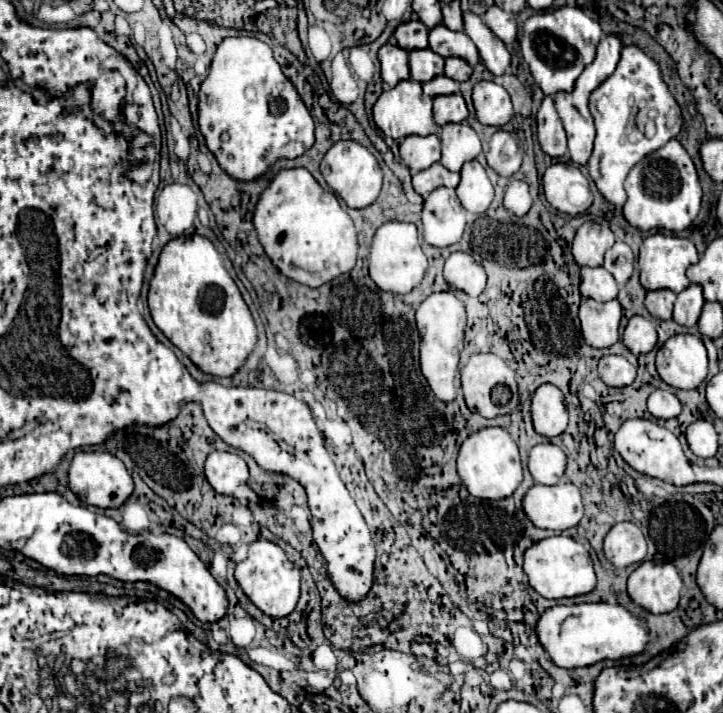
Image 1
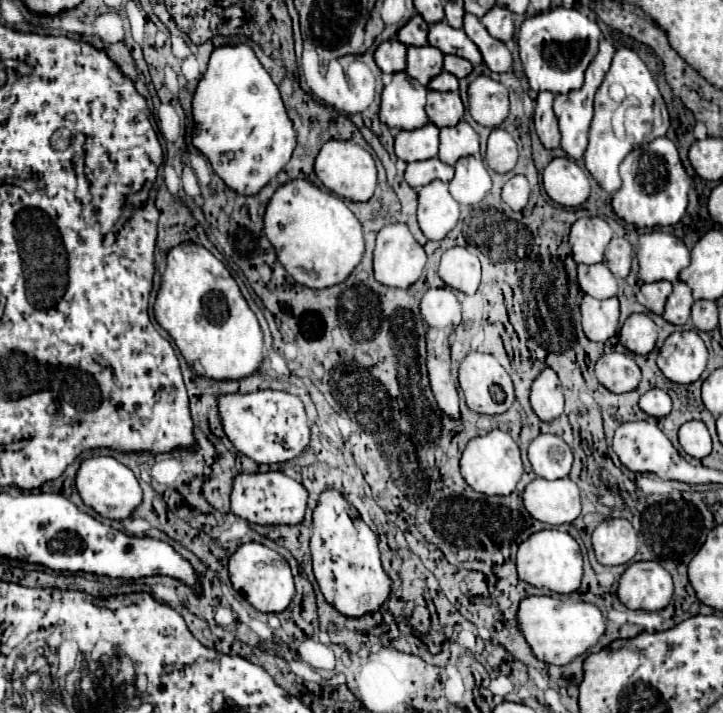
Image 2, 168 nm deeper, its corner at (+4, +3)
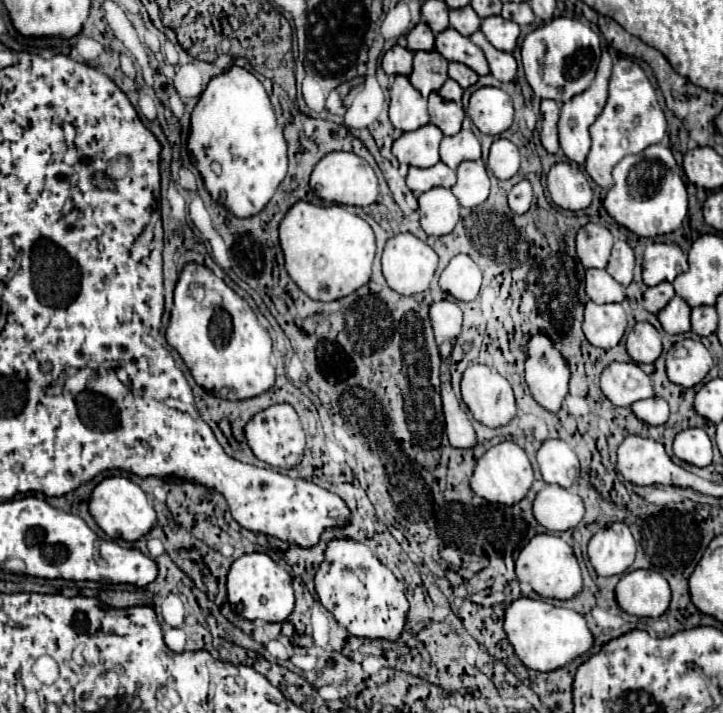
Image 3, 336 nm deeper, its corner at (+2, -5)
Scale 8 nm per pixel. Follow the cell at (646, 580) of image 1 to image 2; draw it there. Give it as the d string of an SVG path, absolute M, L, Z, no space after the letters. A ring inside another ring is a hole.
M657 561L631 563L619 579L617 595L627 609L661 611L671 601L673 581Z

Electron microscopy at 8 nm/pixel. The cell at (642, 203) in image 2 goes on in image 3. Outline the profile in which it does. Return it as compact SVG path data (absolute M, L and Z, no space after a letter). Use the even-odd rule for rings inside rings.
M651 145L643 153L627 155L613 169L615 185L607 191L603 201L607 213L629 231L641 237L665 235L681 227L687 215L687 189L683 183L683 173L665 145Z

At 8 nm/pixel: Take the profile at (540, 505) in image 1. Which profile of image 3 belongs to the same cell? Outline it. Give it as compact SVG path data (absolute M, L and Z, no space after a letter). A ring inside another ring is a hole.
M545 485L533 501L535 519L549 531L567 531L577 527L583 513L581 497L561 485Z

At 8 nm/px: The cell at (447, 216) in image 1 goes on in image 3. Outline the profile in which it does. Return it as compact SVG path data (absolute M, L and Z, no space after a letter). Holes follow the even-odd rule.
M429 189L427 193L419 195L419 215L421 227L427 235L447 235L459 221L459 201L451 193L451 189Z

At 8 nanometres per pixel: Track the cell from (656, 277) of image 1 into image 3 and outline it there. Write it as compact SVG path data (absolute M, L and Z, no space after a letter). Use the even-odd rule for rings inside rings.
M651 243L645 247L642 263L642 279L653 287L663 281L673 283L677 275L689 269L687 255L673 243Z

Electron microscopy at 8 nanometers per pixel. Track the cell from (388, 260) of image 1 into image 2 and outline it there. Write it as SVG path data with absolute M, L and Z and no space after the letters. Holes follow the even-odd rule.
M395 223L387 225L377 233L377 245L375 245L375 257L373 257L373 267L375 267L375 279L387 287L401 287L407 289L413 285L425 267L427 255L425 249L415 241L411 231L407 229L405 223Z

